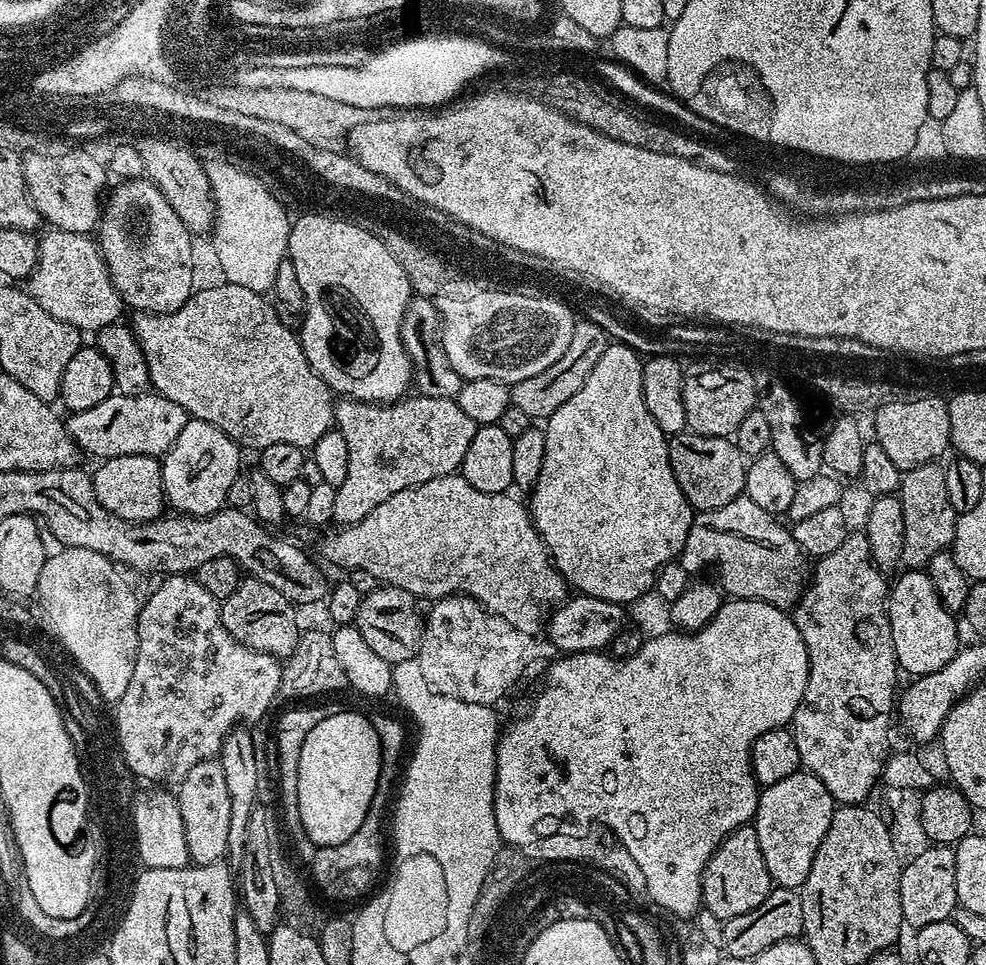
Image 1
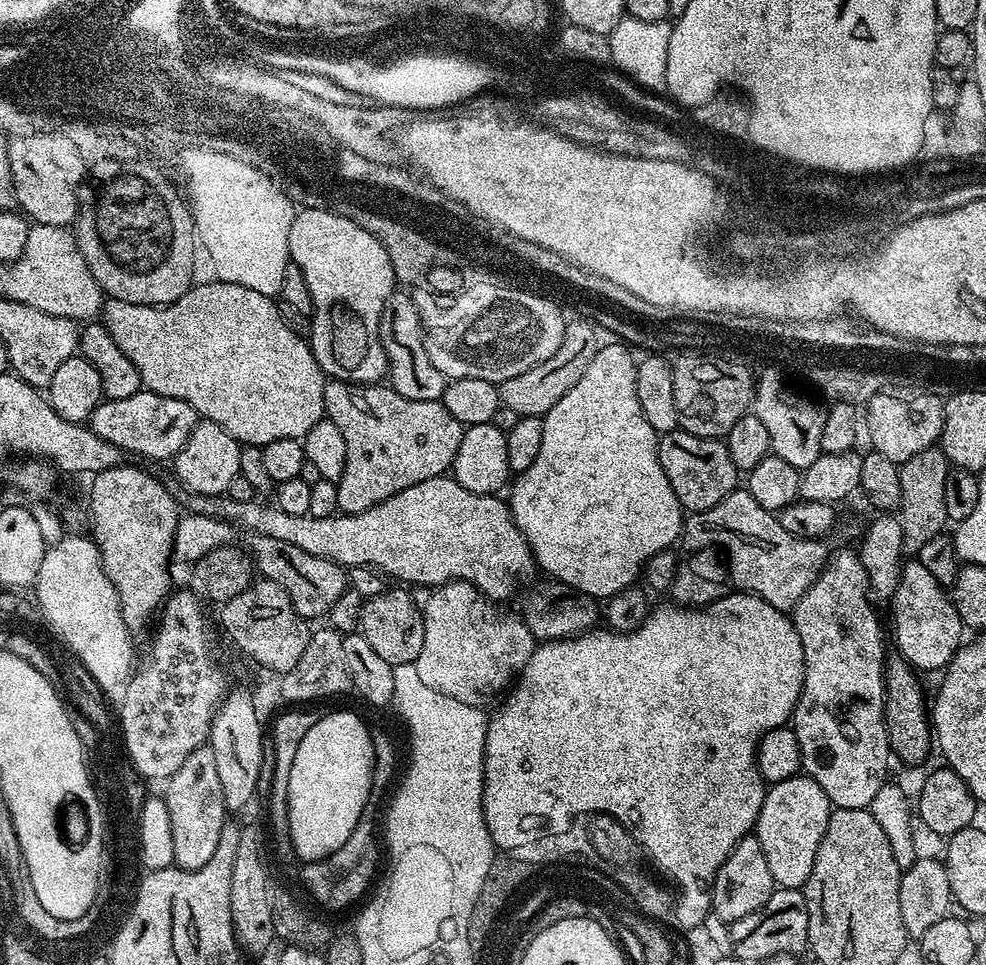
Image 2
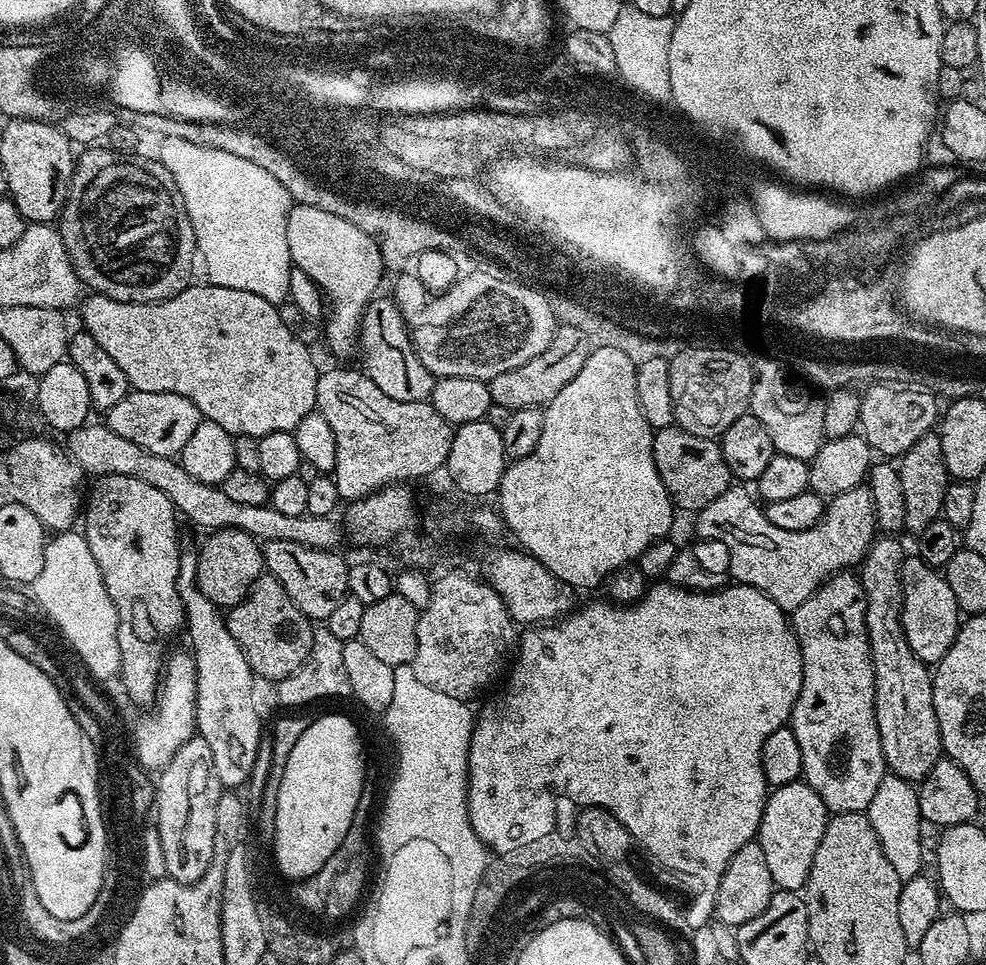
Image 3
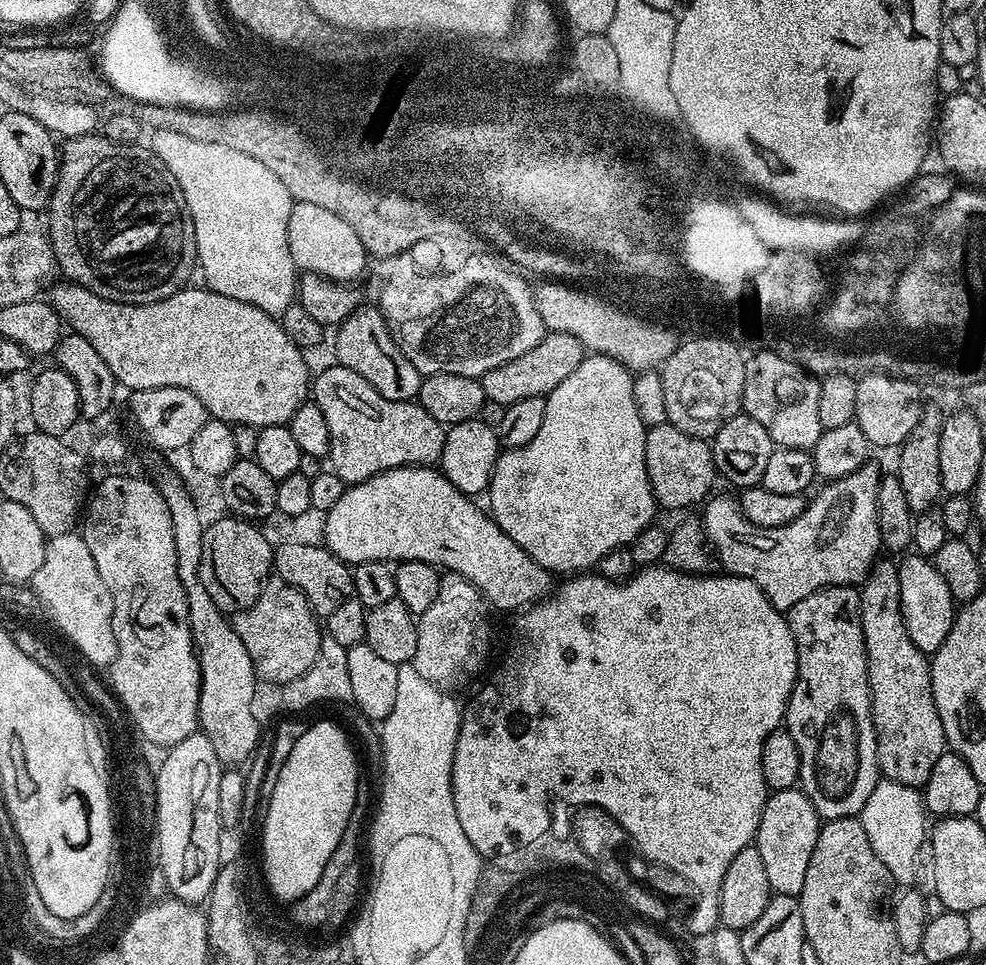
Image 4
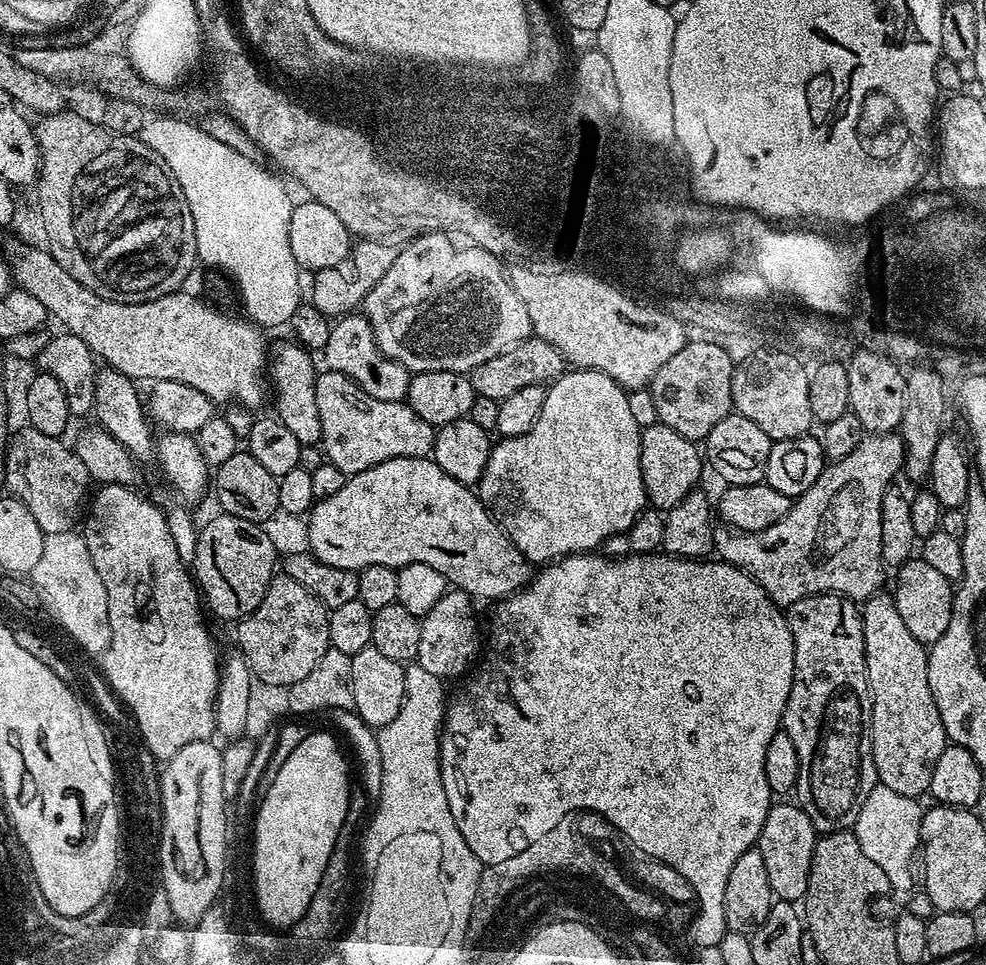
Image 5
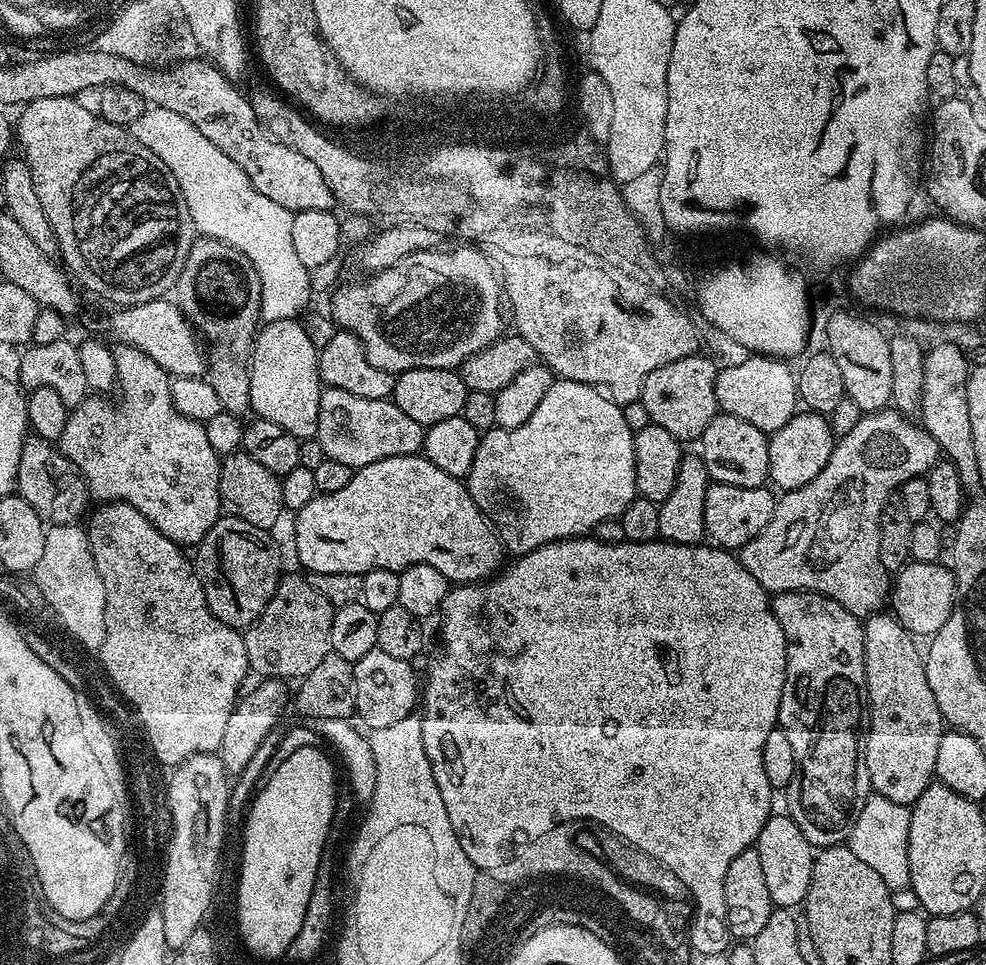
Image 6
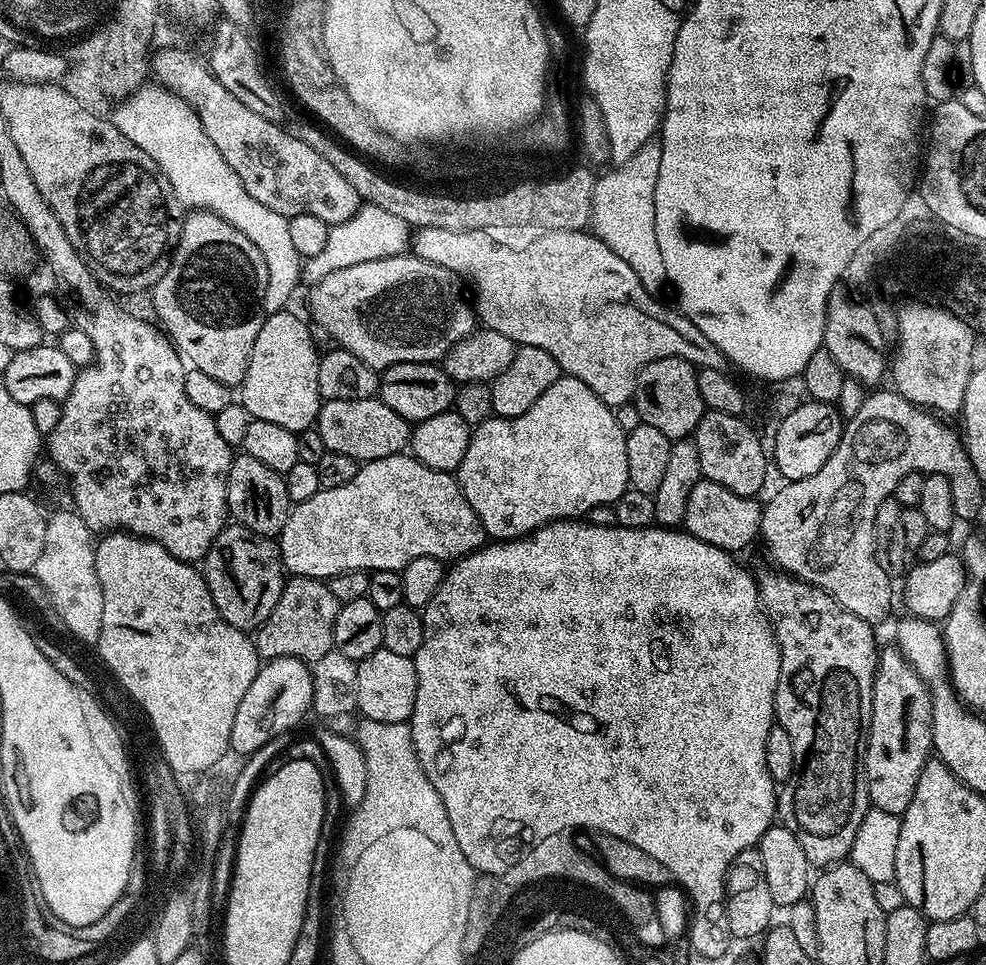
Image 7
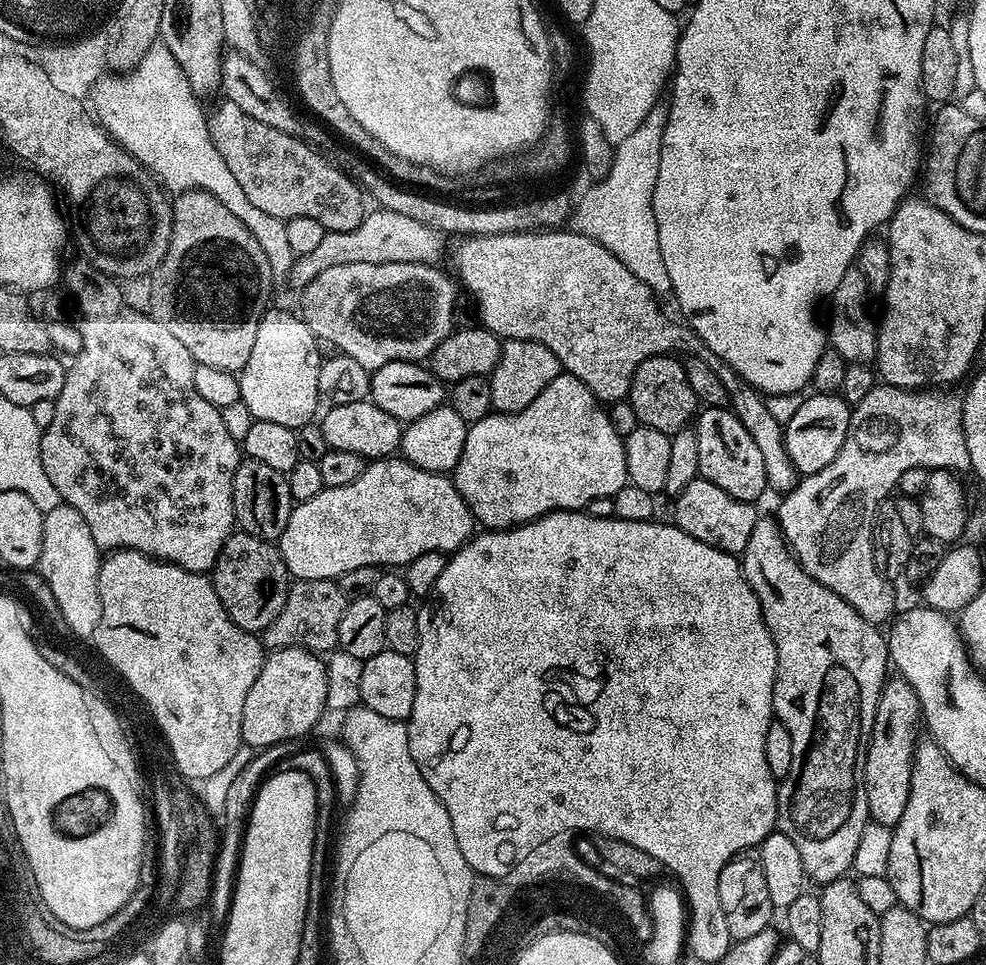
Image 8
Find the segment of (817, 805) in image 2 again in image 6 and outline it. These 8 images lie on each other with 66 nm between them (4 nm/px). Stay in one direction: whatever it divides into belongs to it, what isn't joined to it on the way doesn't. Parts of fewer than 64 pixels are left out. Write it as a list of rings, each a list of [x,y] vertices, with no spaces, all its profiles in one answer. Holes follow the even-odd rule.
[[[787,814],[769,816],[766,826],[758,834],[754,847],[758,850],[758,859],[762,861],[762,871],[766,878],[766,887],[770,889],[770,898],[778,908],[796,910],[801,907],[810,890],[814,849],[812,843],[798,830],[798,826]]]

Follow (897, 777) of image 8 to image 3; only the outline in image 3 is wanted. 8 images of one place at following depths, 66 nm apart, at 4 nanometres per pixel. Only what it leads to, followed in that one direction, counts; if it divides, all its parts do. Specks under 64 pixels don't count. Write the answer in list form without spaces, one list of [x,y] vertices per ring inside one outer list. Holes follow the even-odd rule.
[[[880,534],[873,539],[868,553],[858,565],[860,585],[866,598],[866,628],[874,666],[874,706],[876,725],[882,742],[882,754],[887,771],[909,782],[927,778],[942,759],[944,747],[940,741],[938,718],[934,714],[932,672],[910,650],[906,630],[902,626],[902,582],[900,565],[906,551],[892,534]]]

